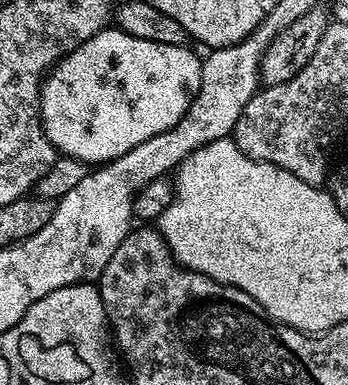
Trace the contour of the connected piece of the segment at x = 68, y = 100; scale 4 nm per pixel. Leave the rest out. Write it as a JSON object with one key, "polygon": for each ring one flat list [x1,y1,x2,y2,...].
{"polygon":[[109,28,98,32,90,40,86,40,86,44,82,44,74,52,64,55,48,71,40,87,40,123,44,126,50,144,63,157,77,158,79,162,85,164,103,164,112,162,115,158,121,158,123,154,130,152,130,148,138,148,138,144,174,128,178,124,178,120,182,120,182,116,187,112,200,83,201,55,198,56,194,51,188,49,187,45,175,46,174,44,158,44,154,40,138,40,134,36,122,32,119,28]]}

